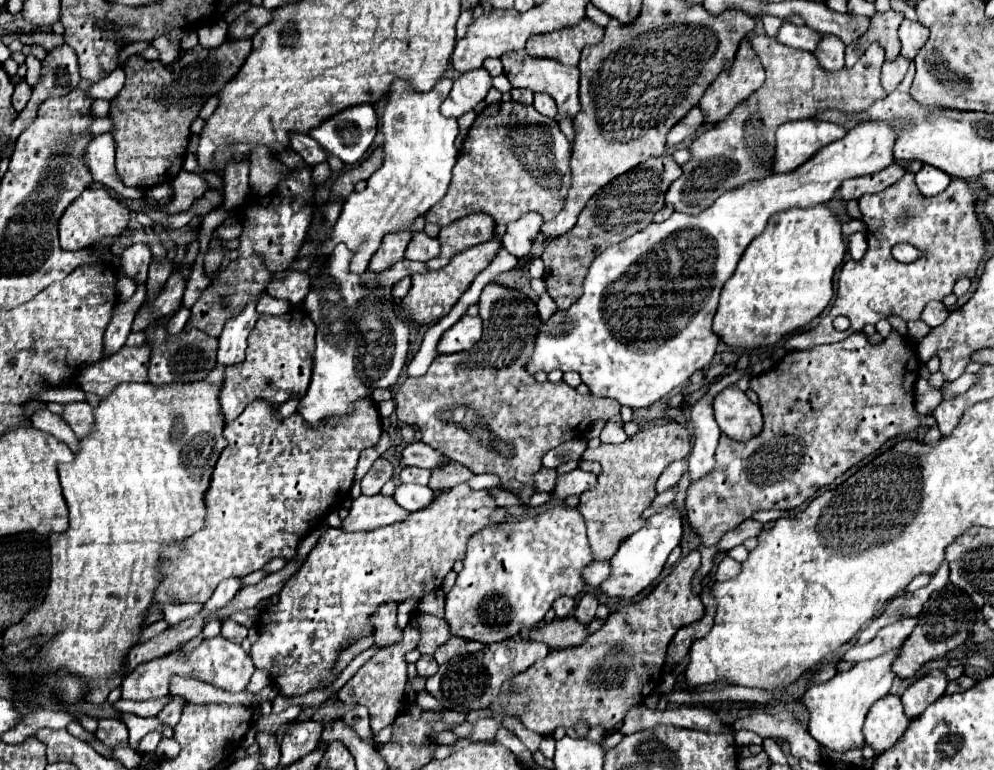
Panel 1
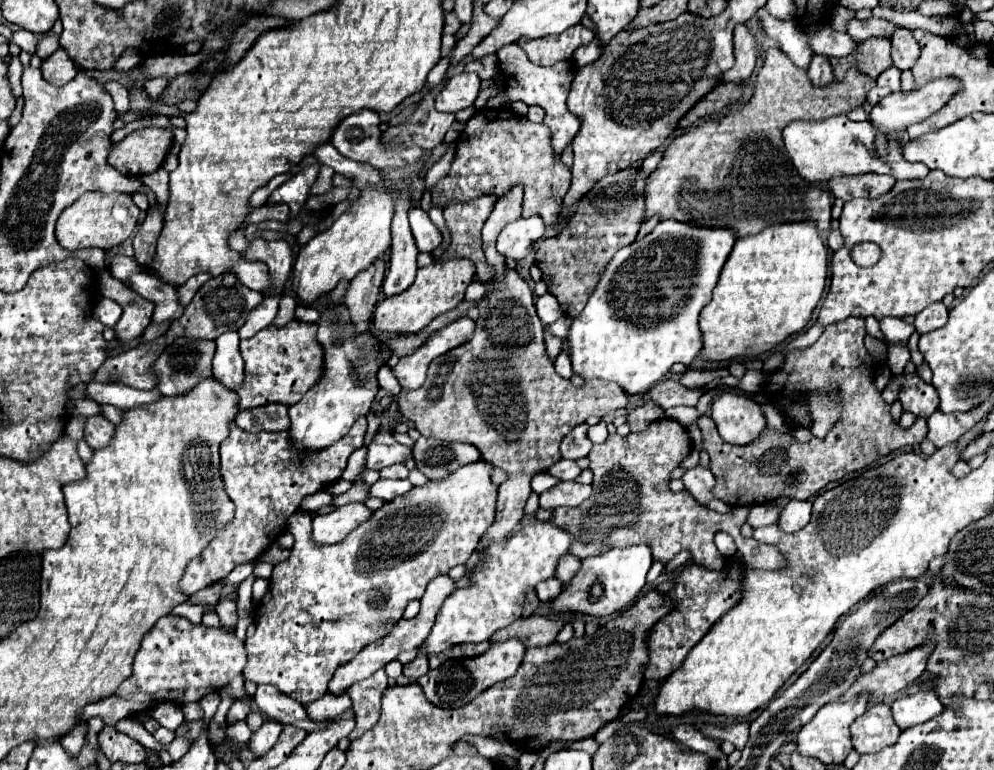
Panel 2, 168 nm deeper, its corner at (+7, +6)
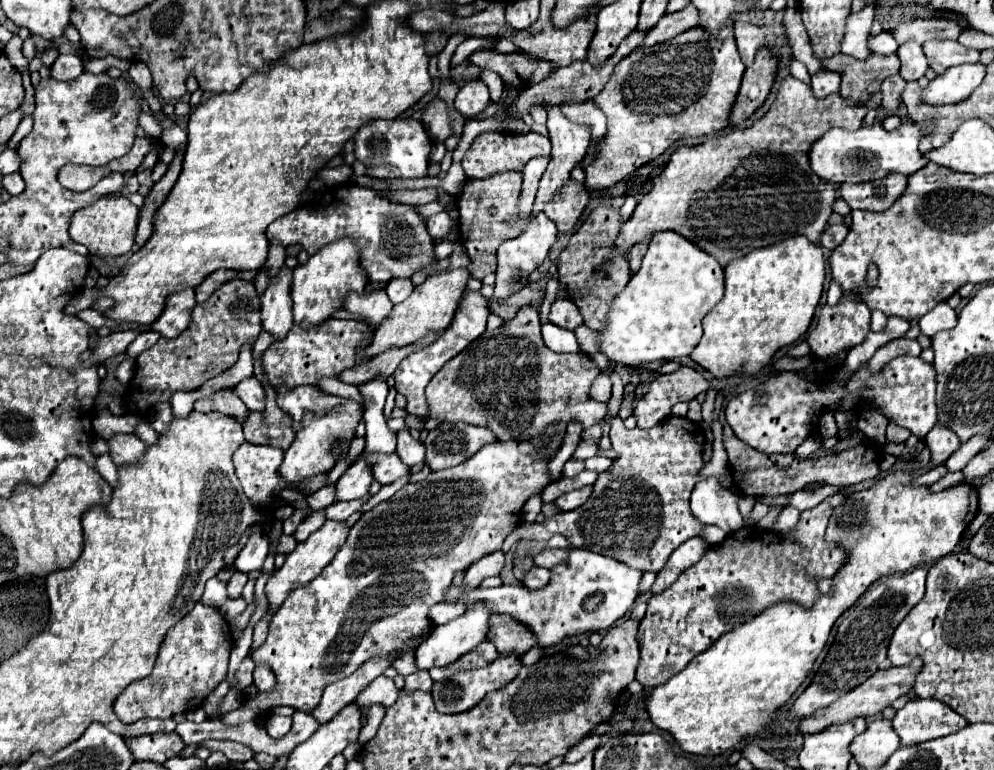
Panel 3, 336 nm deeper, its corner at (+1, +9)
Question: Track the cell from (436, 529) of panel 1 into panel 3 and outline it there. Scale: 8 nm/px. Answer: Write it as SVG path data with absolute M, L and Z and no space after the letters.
M518 441L484 445L464 463L430 473L424 481L402 487L392 499L366 511L362 519L352 525L348 541L322 573L288 593L270 621L266 641L252 653L256 665L268 665L276 675L276 693L272 693L272 697L260 697L258 693L256 699L244 703L244 711L230 711L222 715L222 721L226 725L240 725L242 721L256 719L256 709L264 713L278 705L290 705L296 711L312 711L330 683L354 673L372 657L394 653L408 637L414 637L414 633L424 633L430 621L428 609L440 601L454 573L464 571L472 561L484 557L484 553L500 549L506 535L522 523L520 511L524 501L550 483L546 467L548 457L532 457L532 449L536 449L536 445Z

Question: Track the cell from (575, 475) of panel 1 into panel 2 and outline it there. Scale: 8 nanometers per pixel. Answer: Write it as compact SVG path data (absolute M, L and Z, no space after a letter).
M574 480L560 482L558 486L540 494L540 508L554 510L558 506L578 506L592 494L592 486L578 484Z

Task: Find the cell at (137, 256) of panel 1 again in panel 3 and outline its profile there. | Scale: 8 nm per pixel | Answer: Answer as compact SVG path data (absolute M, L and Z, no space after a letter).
M194 289L178 291L166 297L166 307L164 313L152 323L152 329L162 333L162 337L178 337L190 323L190 313L196 305L194 299Z

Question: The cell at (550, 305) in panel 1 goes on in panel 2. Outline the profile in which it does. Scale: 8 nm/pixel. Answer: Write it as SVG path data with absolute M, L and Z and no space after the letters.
M548 292L548 294L544 294L544 296L540 296L538 300L536 300L536 310L538 310L538 316L540 316L540 320L542 320L542 324L552 324L552 322L556 322L564 312L560 310L560 304L558 304L558 300Z

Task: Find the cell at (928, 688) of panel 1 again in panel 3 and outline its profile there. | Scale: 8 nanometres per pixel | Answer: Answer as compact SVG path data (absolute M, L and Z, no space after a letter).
M910 699L896 711L892 725L902 745L914 745L954 733L962 729L966 721L938 699Z

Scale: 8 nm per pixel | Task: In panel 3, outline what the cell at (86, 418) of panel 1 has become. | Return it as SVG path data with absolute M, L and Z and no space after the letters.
M116 433L108 439L110 457L116 465L124 465L130 461L138 461L140 453L144 453L144 443L132 433Z

